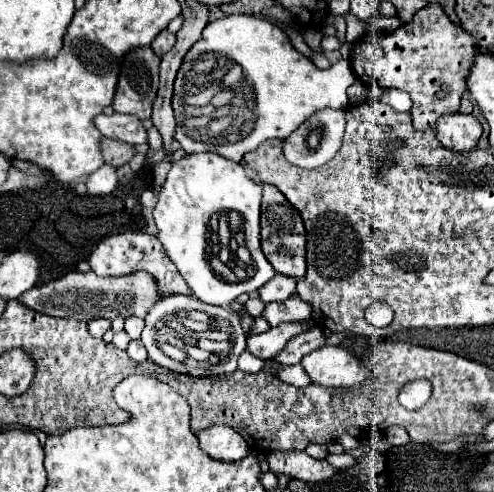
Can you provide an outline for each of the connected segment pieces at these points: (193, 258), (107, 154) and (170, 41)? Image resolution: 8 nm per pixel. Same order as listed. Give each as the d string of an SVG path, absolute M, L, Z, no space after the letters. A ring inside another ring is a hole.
M185 154L173 162L167 174L167 182L159 192L159 202L153 210L157 240L163 244L165 254L181 272L193 294L207 304L229 306L239 294L259 290L275 276L259 244L259 208L261 208L261 184L253 182L241 164L225 160L219 154Z
M103 138L103 142L101 142L101 152L103 152L105 164L109 164L109 166L113 166L113 168L119 168L119 166L127 164L127 162L133 158L135 146L125 144L125 142L119 142L119 140Z
M163 30L163 32L153 40L151 48L153 48L153 52L157 52L159 56L163 56L163 54L167 54L167 52L173 48L173 44L175 44L175 34L171 34L169 30Z

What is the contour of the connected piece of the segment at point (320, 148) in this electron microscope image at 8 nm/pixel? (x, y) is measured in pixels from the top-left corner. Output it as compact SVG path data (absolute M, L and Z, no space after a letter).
M321 110L307 118L289 138L283 142L285 158L299 168L319 168L329 162L341 148L345 132L343 110Z

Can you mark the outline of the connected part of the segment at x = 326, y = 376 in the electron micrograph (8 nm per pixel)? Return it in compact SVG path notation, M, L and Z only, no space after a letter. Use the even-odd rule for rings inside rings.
M321 346L309 352L301 366L319 386L357 386L373 380L373 372L341 346Z

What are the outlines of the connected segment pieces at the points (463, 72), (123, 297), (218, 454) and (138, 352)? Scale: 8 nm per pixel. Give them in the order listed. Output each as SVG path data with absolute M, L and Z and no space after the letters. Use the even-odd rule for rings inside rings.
M439 2L421 8L405 26L380 37L367 35L357 44L355 53L361 54L364 68L364 74L357 78L367 82L366 85L370 84L369 80L375 80L382 88L405 90L413 100L413 128L433 130L439 116L459 112L461 96L467 90L465 78L469 74L471 58L475 56L471 52L475 48L475 38L461 26L453 24Z
M69 272L63 278L57 278L39 288L27 290L25 294L21 294L19 300L41 314L87 322L95 318L113 320L117 316L145 318L145 314L161 298L163 294L157 290L157 280L147 272L133 272L125 276L113 276L113 278L99 278L99 276L93 278L93 272Z
M209 426L201 430L197 438L201 450L221 462L241 460L249 454L247 442L229 426Z
M133 340L133 342L129 344L129 348L127 348L127 354L129 354L135 362L145 362L145 360L147 360L147 350L145 350L145 346L143 346L141 340Z

